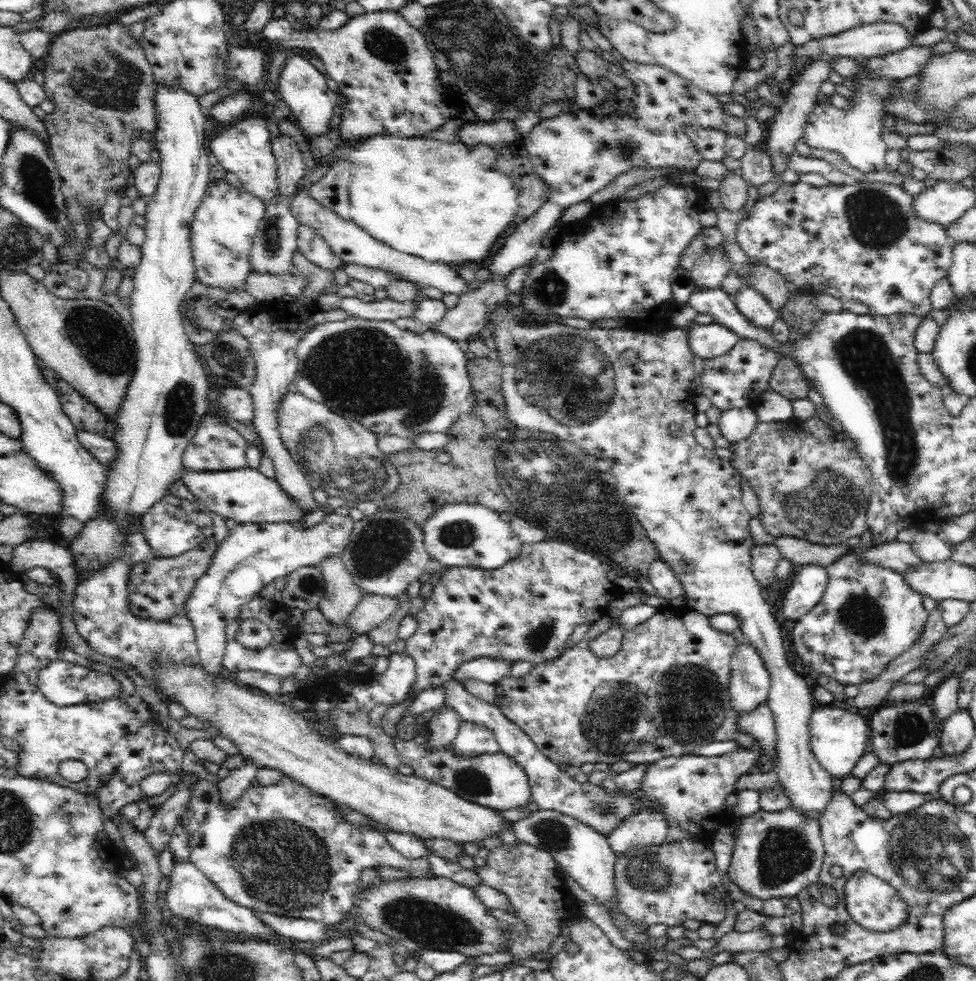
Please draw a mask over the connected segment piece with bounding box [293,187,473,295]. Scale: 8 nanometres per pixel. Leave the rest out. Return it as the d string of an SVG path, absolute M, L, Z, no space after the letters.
M307 187L298 188L293 200L293 214L297 217L300 226L310 225L321 231L332 250L342 257L344 264L356 263L370 268L382 269L383 271L392 271L396 275L404 276L405 280L410 282L420 283L425 287L438 288L443 294L461 295L473 289L473 285L464 281L457 271L450 266L438 262L426 262L418 257L398 252L387 244L378 242L356 223L338 219L332 211L323 208L318 203L314 203L312 199L308 199Z

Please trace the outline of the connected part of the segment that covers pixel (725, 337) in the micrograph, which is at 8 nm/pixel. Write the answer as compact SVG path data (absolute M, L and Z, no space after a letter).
M692 323L688 333L693 355L704 360L726 355L740 340L731 330L716 323Z

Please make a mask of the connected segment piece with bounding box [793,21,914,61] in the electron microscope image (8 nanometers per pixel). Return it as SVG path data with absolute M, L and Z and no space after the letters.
M875 22L872 24L865 24L862 26L855 26L854 28L845 30L834 38L824 38L824 40L814 40L808 42L805 46L796 47L793 58L809 58L817 59L824 51L830 53L830 57L835 61L838 57L850 56L853 57L879 57L890 53L898 52L905 49L912 44L913 31L908 29L899 22Z

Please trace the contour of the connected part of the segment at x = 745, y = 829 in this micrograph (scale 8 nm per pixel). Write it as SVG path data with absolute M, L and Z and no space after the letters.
M790 808L775 813L764 813L760 809L750 816L742 817L740 823L741 830L738 838L734 840L734 850L727 872L728 878L740 887L740 890L765 901L796 897L807 886L818 882L825 853L818 818L808 821Z

